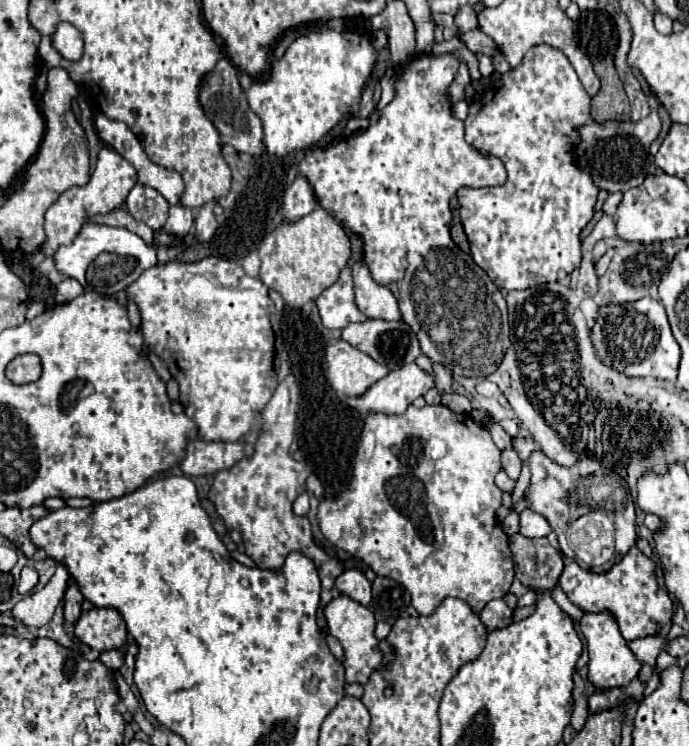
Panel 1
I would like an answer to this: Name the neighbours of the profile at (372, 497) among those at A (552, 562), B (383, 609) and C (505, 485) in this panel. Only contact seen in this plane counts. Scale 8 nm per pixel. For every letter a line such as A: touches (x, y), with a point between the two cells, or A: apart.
A: touches (512, 556)
B: touches (399, 583)
C: touches (497, 485)

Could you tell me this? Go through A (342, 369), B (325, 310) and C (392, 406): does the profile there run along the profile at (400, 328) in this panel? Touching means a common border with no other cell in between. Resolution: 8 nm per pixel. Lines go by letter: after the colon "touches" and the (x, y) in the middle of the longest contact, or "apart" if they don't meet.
A: touches (365, 353)
B: touches (353, 322)
C: touches (401, 366)

